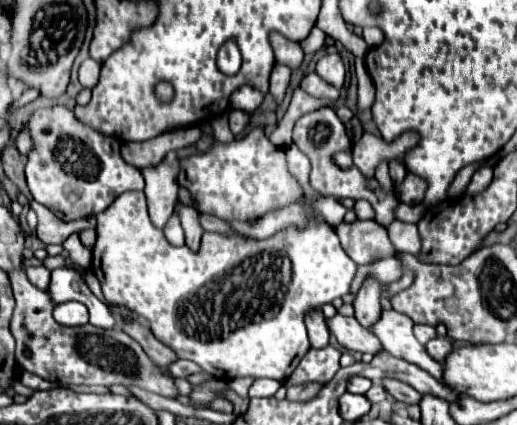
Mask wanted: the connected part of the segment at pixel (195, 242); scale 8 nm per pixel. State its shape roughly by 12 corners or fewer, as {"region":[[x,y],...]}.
{"region":[[179,201],[175,211],[187,247],[199,249],[203,227],[197,211]]}

